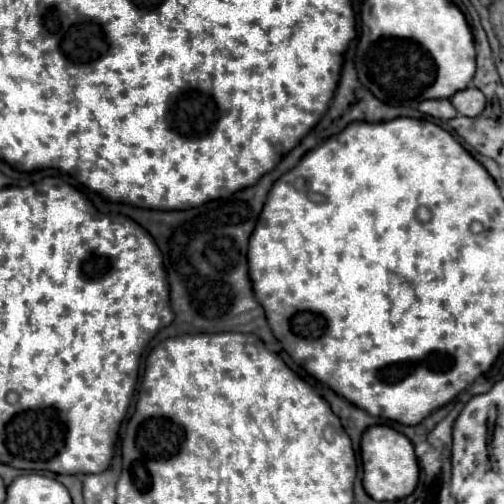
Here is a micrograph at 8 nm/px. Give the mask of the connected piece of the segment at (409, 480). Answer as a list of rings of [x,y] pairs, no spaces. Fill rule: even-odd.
[[[379,424],[365,430],[361,438],[361,460],[363,460],[363,486],[373,500],[401,500],[409,496],[419,480],[419,464],[415,448],[407,436],[393,430],[391,426]]]

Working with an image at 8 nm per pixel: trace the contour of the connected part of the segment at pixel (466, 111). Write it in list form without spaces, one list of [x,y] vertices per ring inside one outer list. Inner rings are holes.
[[[465,88],[451,96],[451,104],[463,116],[479,116],[485,108],[485,94],[477,88]]]

